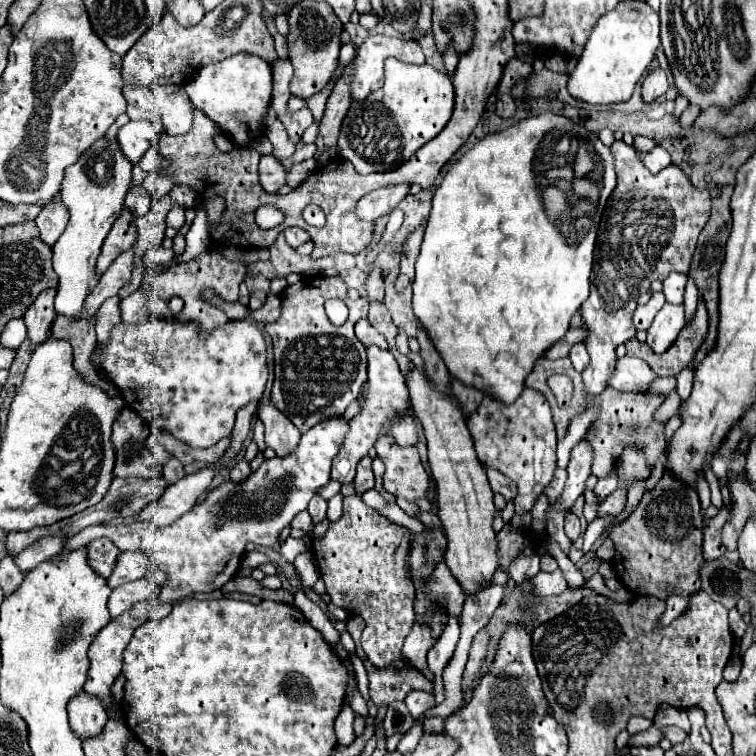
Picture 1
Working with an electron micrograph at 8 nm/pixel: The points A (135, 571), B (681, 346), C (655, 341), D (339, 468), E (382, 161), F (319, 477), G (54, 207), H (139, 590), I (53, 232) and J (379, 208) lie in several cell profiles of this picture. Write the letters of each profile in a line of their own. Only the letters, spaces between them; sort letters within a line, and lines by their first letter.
A
B
C
D
E
F
G I
H
J

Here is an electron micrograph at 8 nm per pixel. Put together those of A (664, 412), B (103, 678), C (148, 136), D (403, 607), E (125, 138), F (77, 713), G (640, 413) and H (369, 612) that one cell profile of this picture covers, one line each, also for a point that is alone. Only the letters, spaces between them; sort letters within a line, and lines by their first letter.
A
B
C E
D H
F
G

